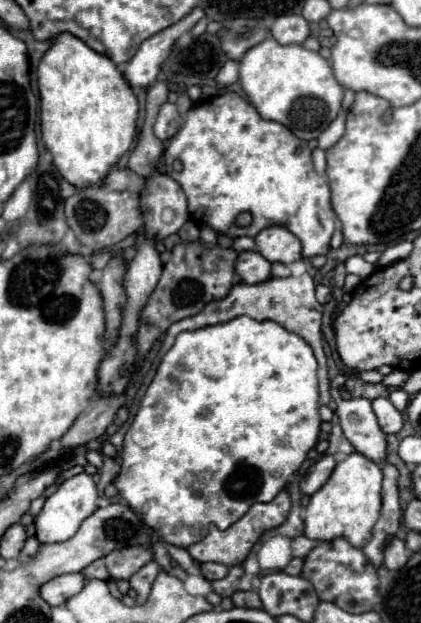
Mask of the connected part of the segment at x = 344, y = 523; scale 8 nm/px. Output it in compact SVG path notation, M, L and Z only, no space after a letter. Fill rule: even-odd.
M358 452L338 462L328 482L318 492L312 494L306 506L304 534L320 542L328 542L332 538L344 538L352 546L362 548L368 542L372 528L380 516L382 478L384 478L382 468Z

